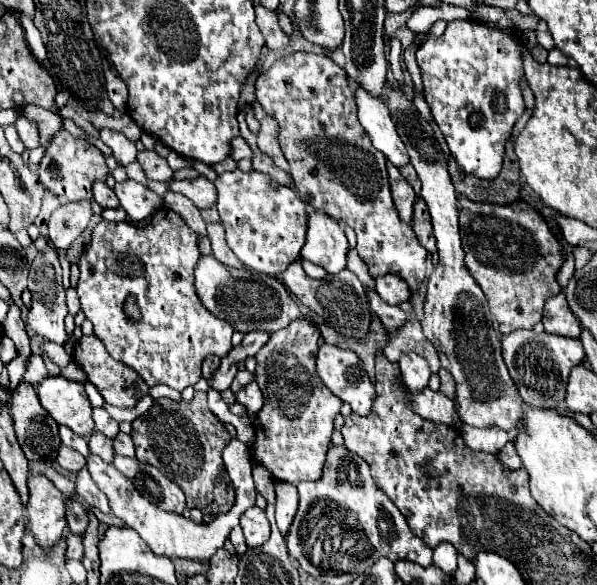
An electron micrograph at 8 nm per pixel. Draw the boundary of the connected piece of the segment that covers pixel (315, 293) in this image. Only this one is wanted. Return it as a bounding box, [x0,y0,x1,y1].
[278,260,370,338]

